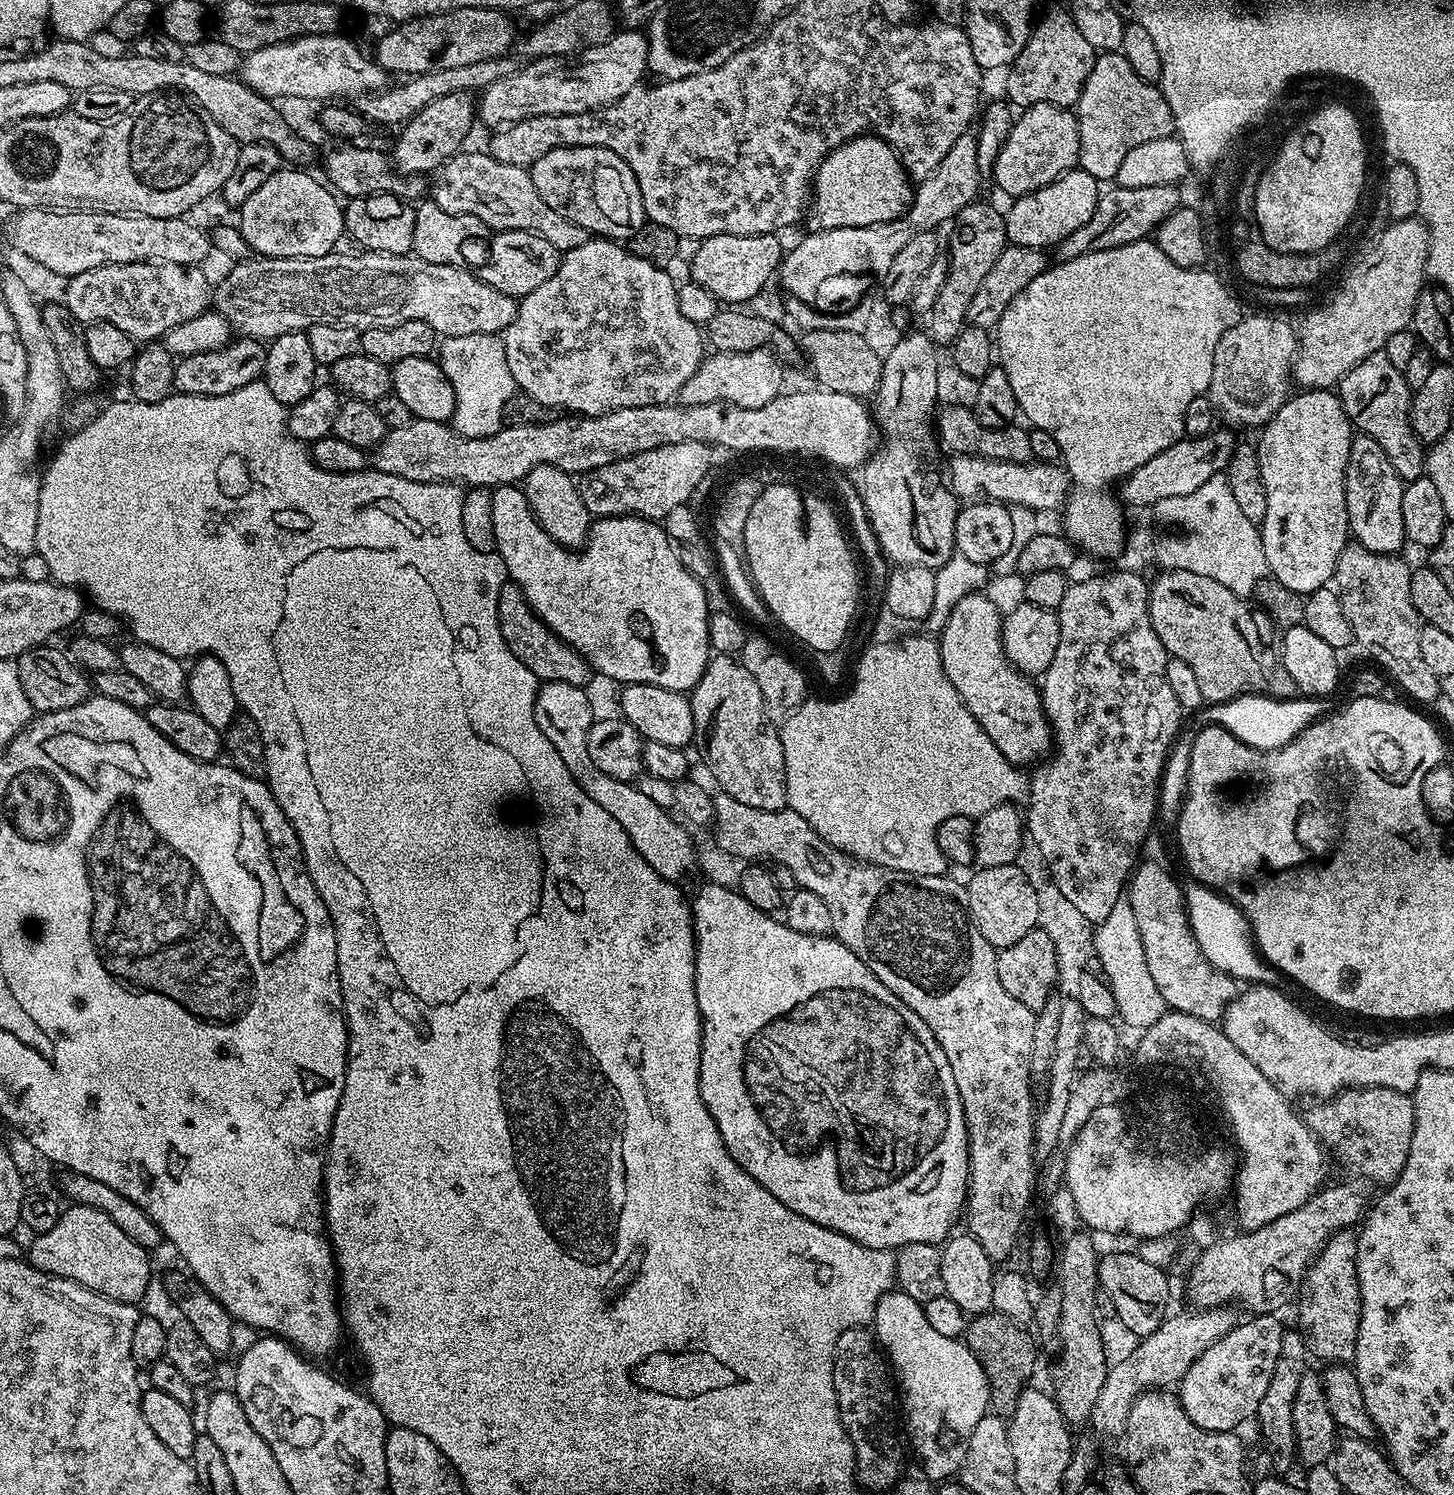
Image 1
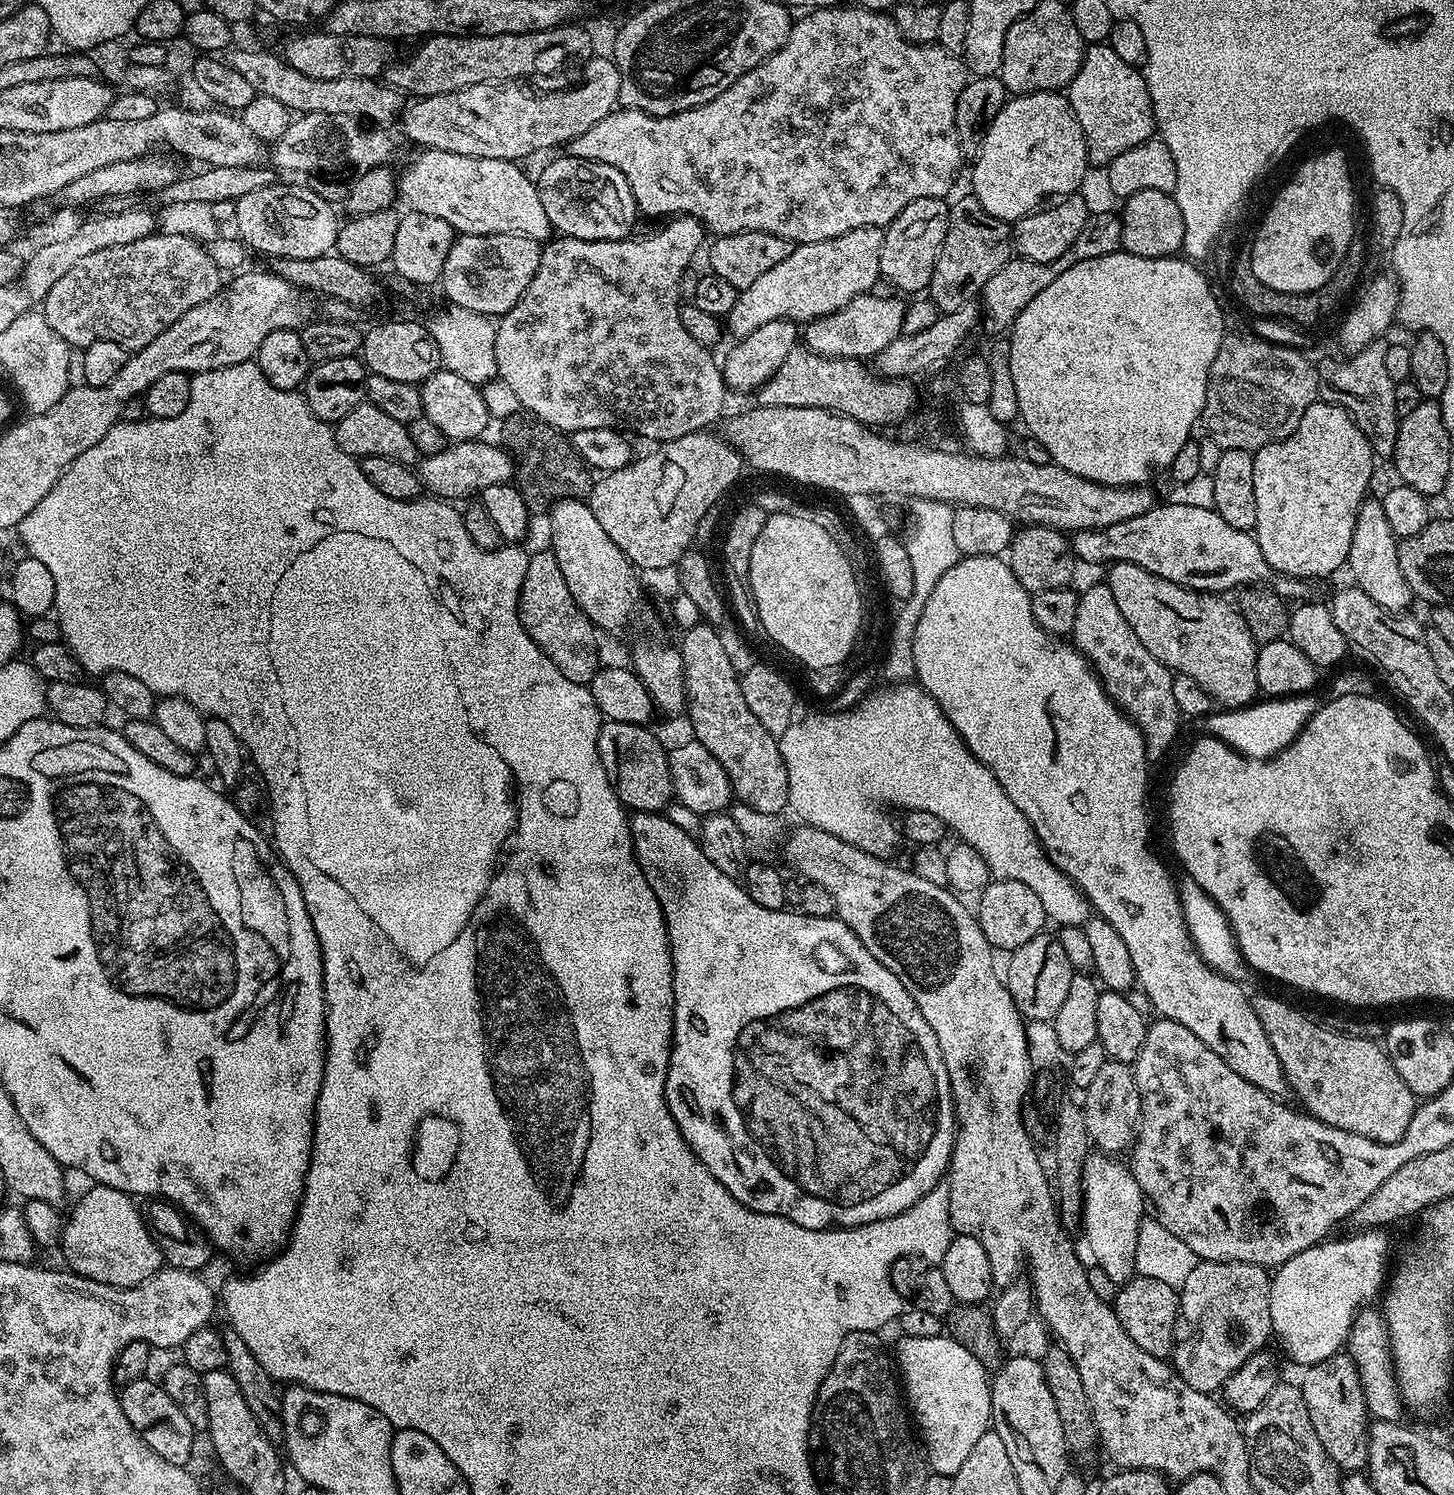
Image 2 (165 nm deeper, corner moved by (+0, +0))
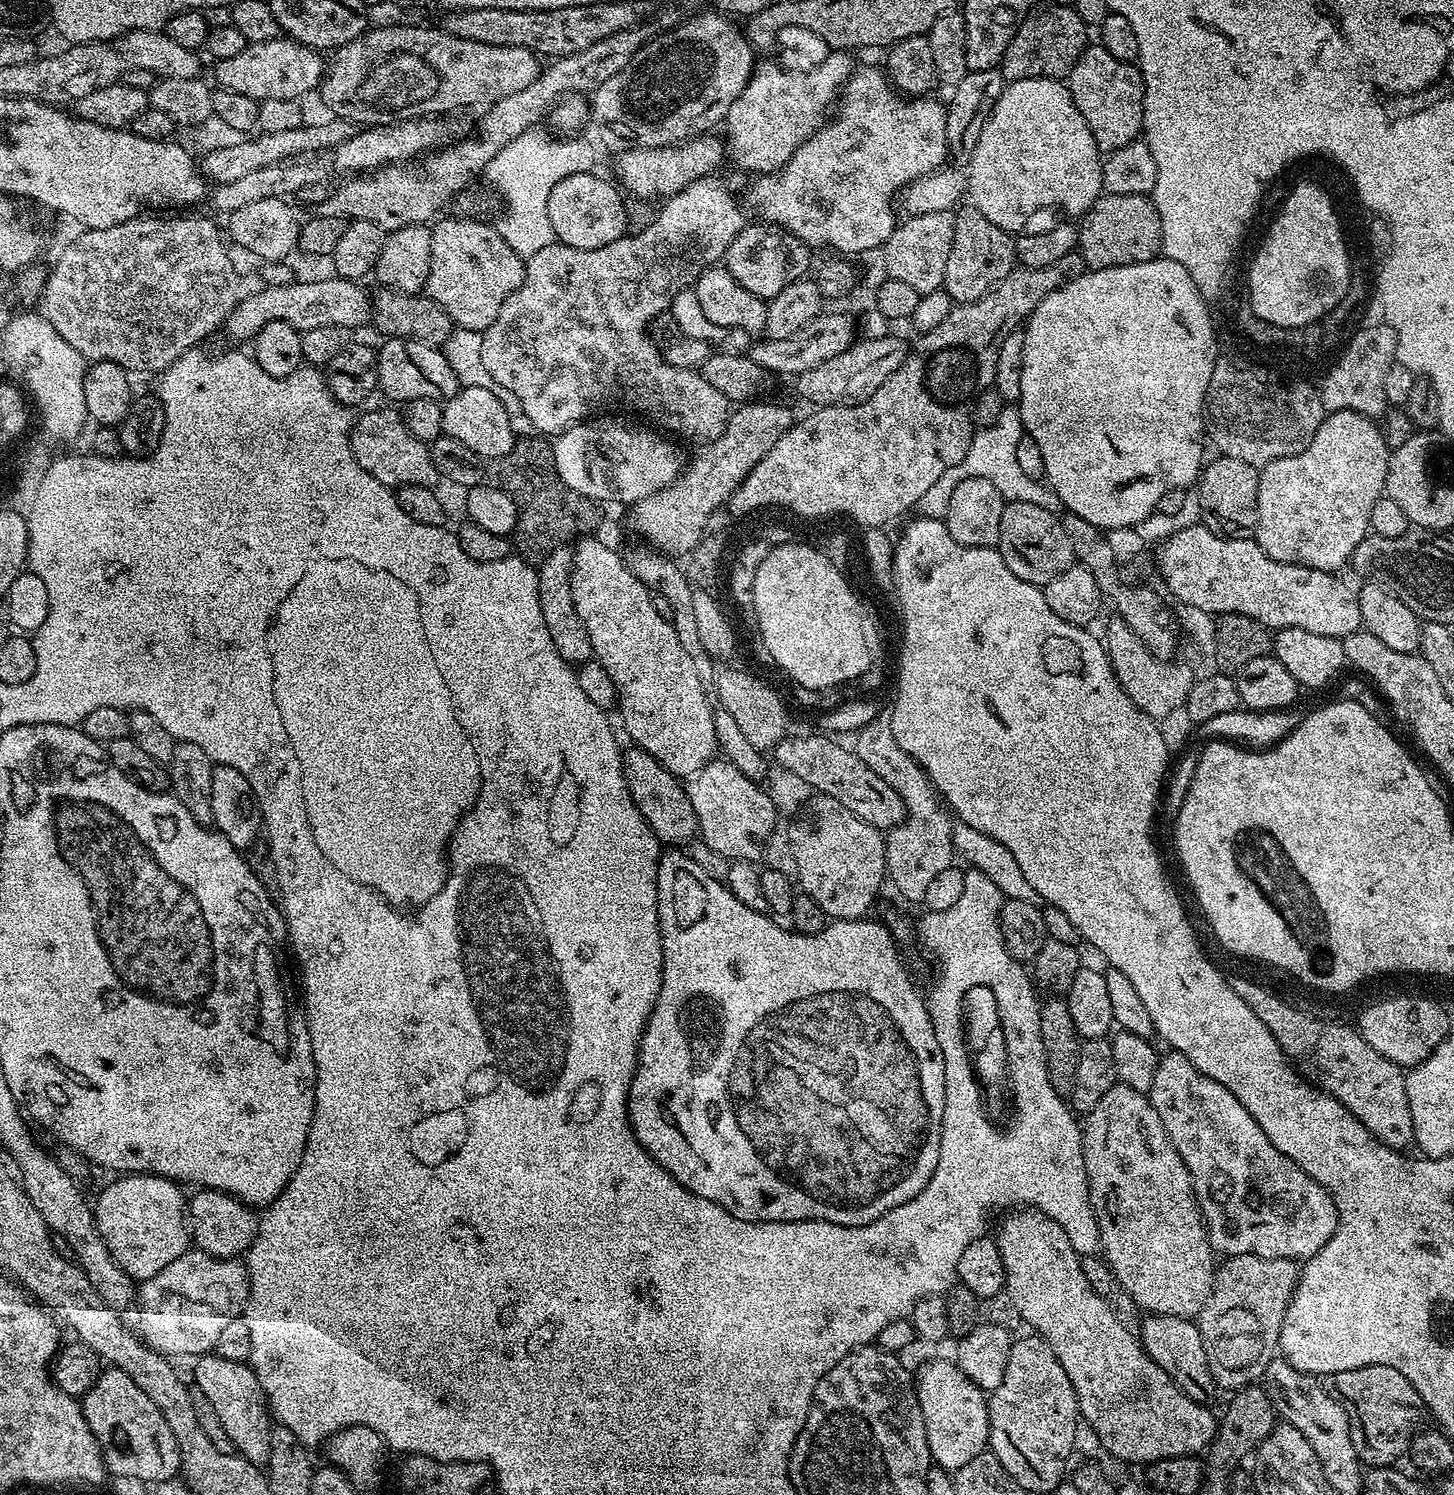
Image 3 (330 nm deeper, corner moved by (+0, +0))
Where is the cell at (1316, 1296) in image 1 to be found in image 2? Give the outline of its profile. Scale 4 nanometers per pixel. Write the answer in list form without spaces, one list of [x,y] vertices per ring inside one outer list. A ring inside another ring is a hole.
[[[1365,1306],[1357,1312],[1348,1331],[1346,1355],[1352,1359],[1362,1382],[1362,1394],[1366,1398],[1368,1414],[1372,1420],[1399,1421],[1406,1412],[1404,1399],[1400,1397],[1400,1387],[1396,1381],[1396,1367],[1392,1361],[1392,1347],[1388,1337],[1388,1324],[1375,1307]]]

